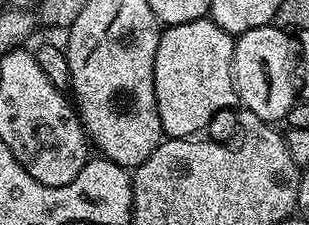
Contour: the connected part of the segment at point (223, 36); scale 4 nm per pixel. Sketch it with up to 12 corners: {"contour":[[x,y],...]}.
{"contour":[[212,18],[155,49],[162,132],[188,139],[237,103],[234,36]]}

